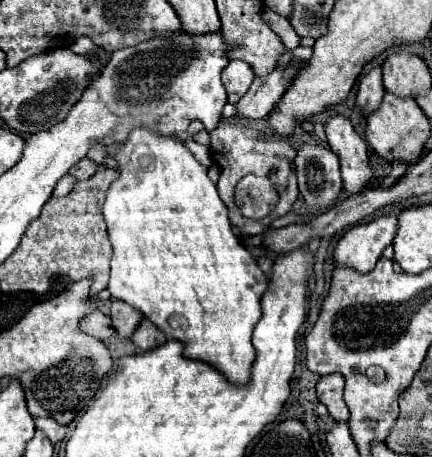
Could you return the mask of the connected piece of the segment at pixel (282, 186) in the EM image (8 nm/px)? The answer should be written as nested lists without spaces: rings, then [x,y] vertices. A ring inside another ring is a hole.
[[[221,124],[219,128],[215,128],[211,132],[211,156],[213,156],[213,162],[219,164],[223,170],[221,170],[221,178],[219,178],[219,184],[217,184],[217,190],[219,190],[219,196],[221,200],[225,202],[227,210],[229,210],[229,220],[233,226],[237,226],[241,232],[245,234],[261,234],[271,220],[279,218],[279,216],[285,216],[289,214],[291,206],[295,204],[297,196],[299,196],[299,190],[297,190],[297,174],[295,174],[295,168],[293,168],[293,160],[297,156],[295,148],[289,146],[289,142],[281,140],[281,138],[267,138],[263,136],[261,132],[257,130],[251,130],[251,128],[245,128],[245,126],[239,126],[239,124]],[[247,174],[255,174],[255,176],[267,176],[275,190],[279,192],[279,206],[277,210],[273,210],[267,218],[263,220],[249,220],[245,216],[241,216],[239,208],[235,206],[235,200],[233,200],[233,190],[237,186],[237,182],[247,176]]]

